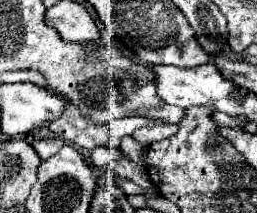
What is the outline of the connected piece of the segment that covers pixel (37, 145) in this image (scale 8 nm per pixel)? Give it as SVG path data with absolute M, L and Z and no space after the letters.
M59 137L55 139L39 139L39 141L33 141L33 149L39 153L41 159L49 159L51 155L55 155L59 149L61 149L63 141Z

